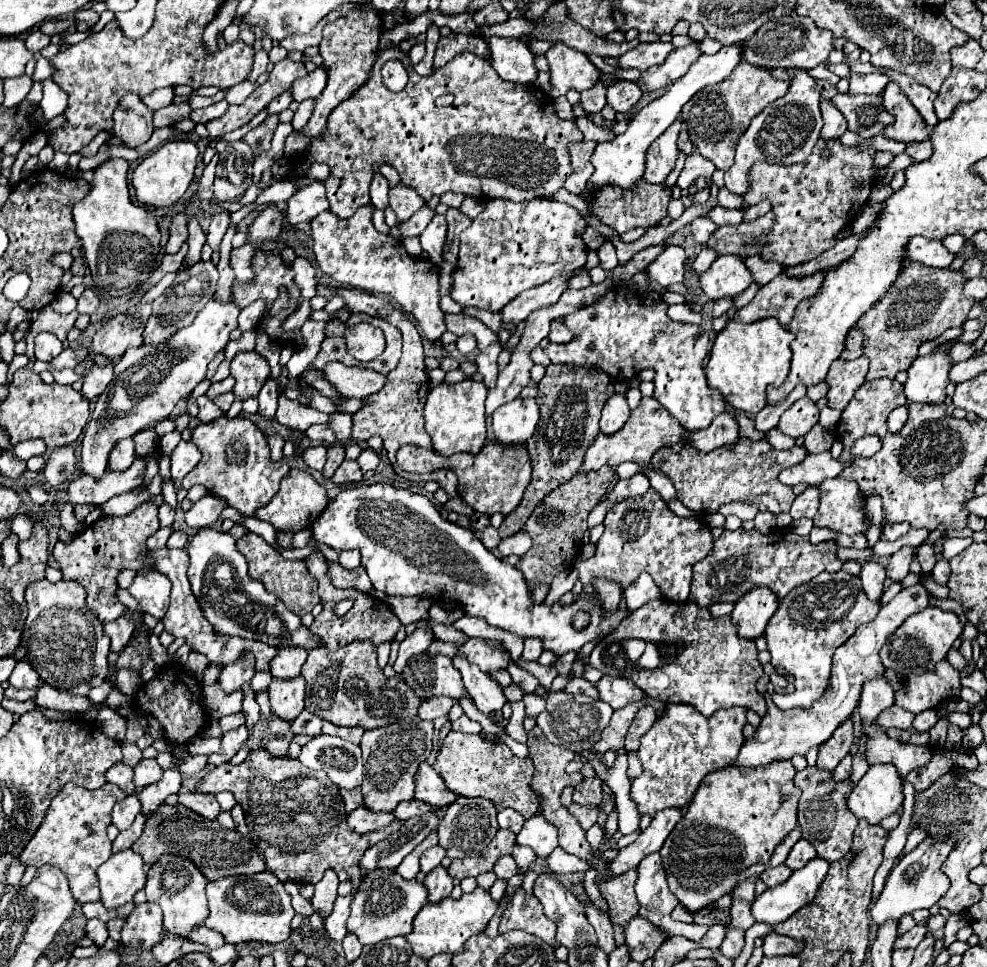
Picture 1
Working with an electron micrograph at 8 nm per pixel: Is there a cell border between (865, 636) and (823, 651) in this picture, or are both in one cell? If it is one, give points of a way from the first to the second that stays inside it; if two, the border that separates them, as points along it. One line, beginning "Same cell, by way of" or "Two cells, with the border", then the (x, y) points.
Two cells, with the border (827, 687), (835, 650), (845, 644), (855, 634), (861, 624), (866, 624), (875, 619), (875, 616), (877, 616), (882, 607)

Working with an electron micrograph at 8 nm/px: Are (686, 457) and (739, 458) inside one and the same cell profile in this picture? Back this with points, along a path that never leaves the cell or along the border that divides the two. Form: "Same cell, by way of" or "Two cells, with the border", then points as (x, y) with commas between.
Same cell, by way of (717, 460)

